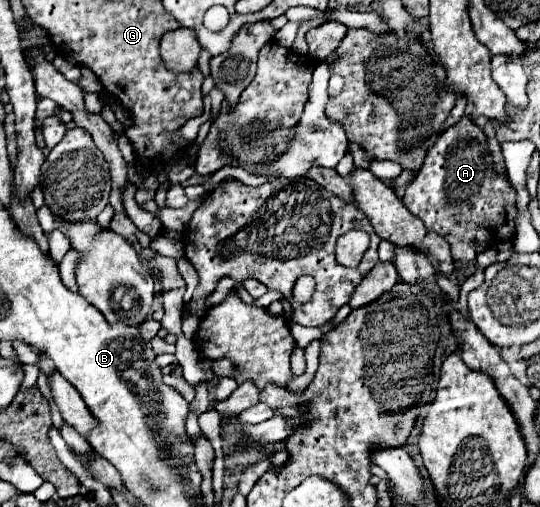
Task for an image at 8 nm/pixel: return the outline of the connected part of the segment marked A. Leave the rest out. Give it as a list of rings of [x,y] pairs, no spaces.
[[[467,115],[439,135],[423,167],[407,185],[403,203],[409,213],[423,221],[427,231],[441,235],[451,245],[457,267],[477,263],[475,245],[497,245],[501,239],[511,239],[517,229],[517,191],[507,175],[495,171],[487,135]]]

